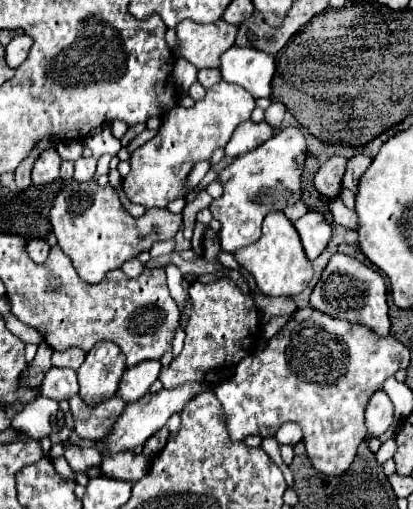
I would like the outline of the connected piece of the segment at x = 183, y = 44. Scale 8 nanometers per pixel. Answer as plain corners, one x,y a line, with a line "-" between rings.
185,19
177,25
177,55
185,57
197,69
219,67
219,57
235,43
237,29
237,25
229,25
223,19
209,25
199,25
191,19

